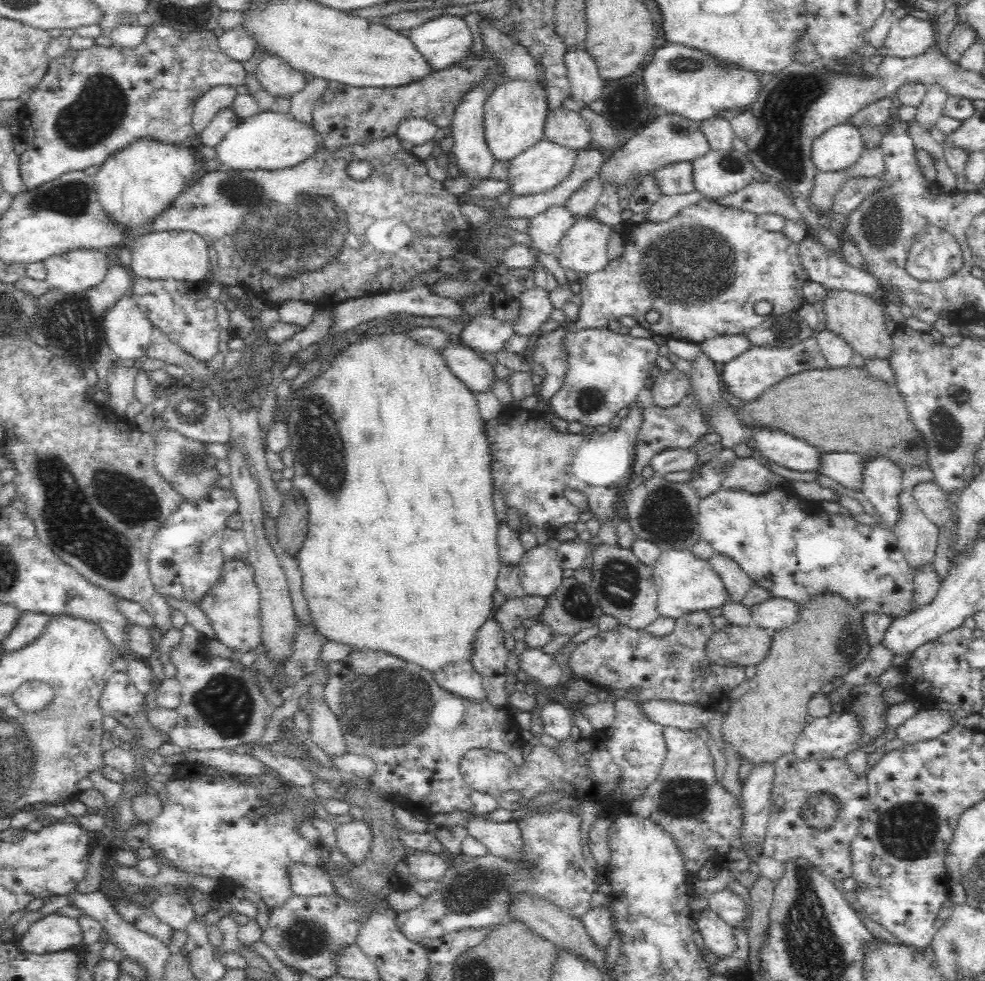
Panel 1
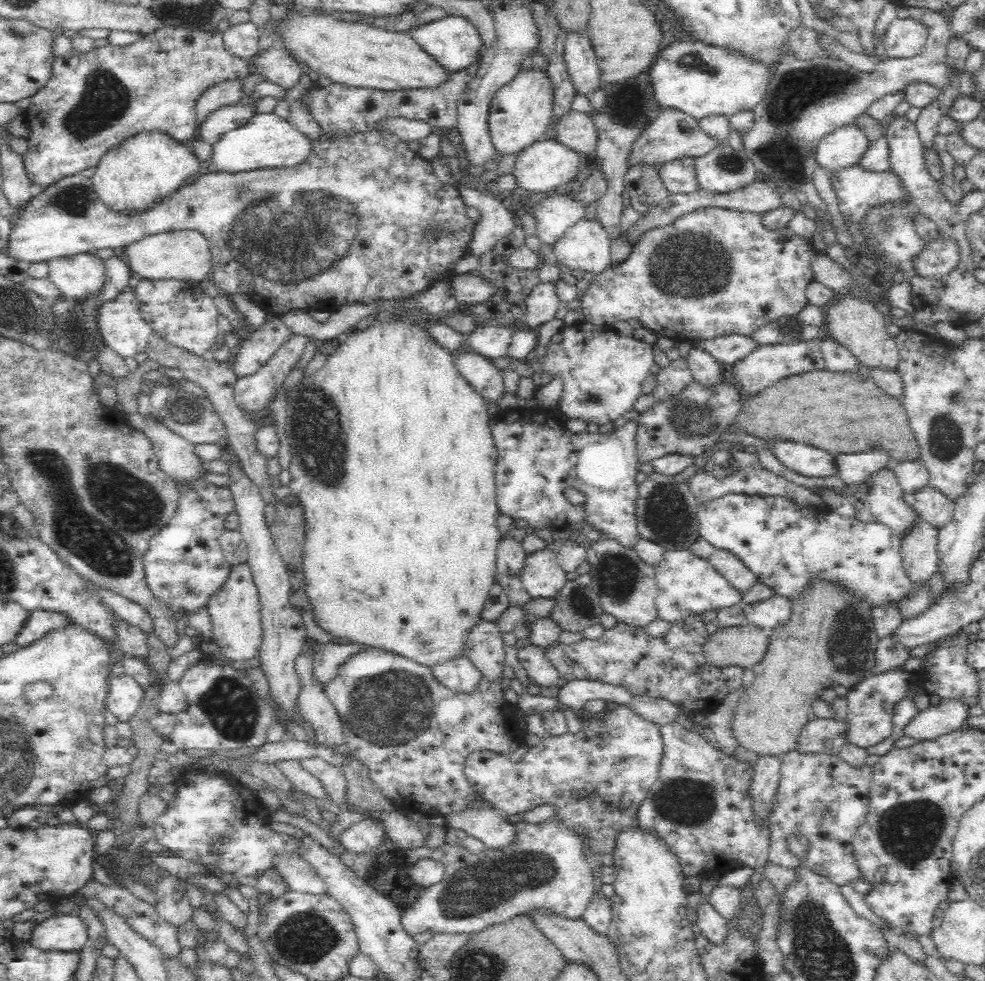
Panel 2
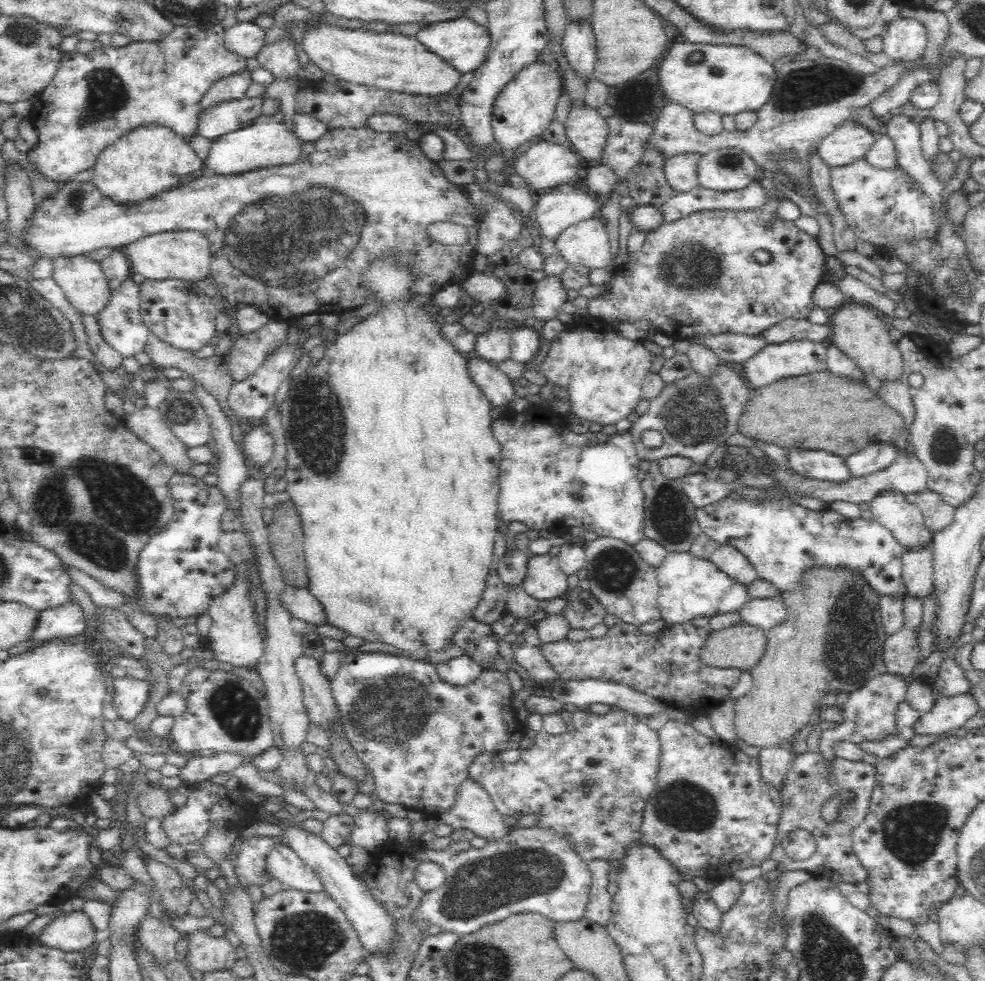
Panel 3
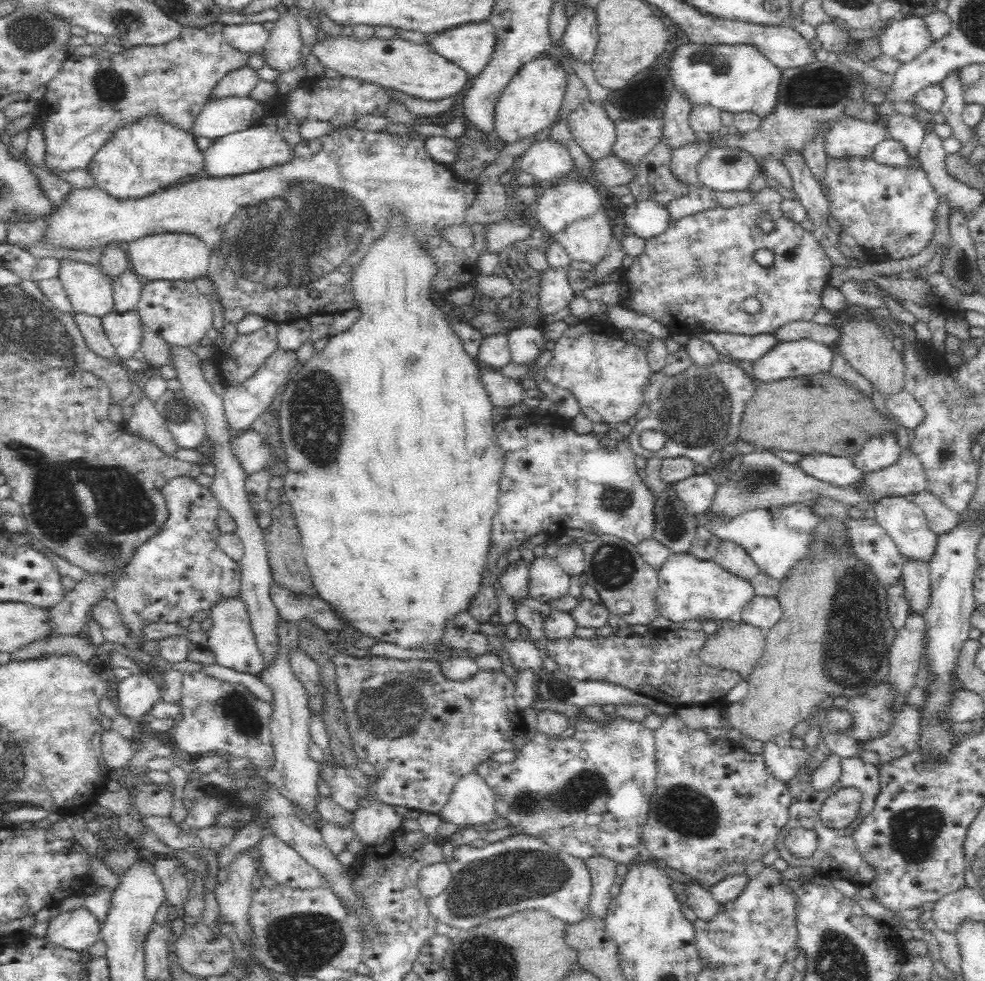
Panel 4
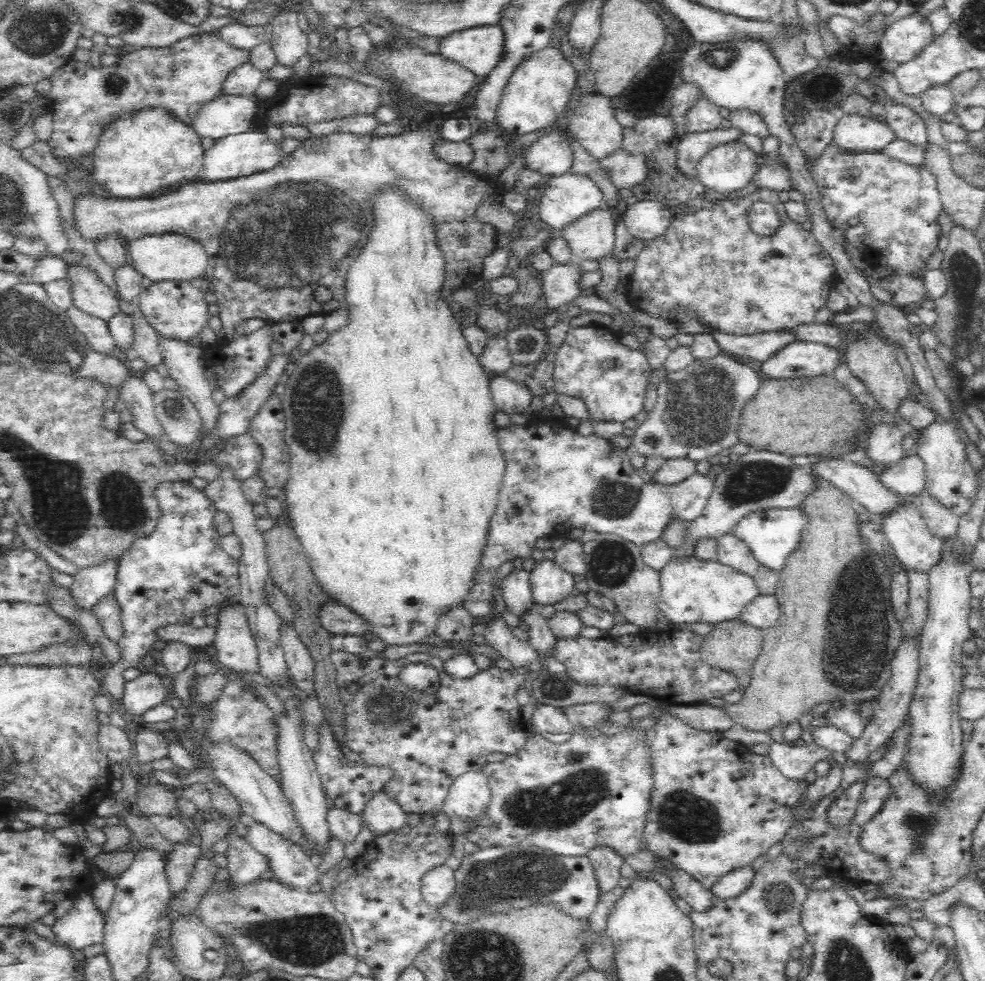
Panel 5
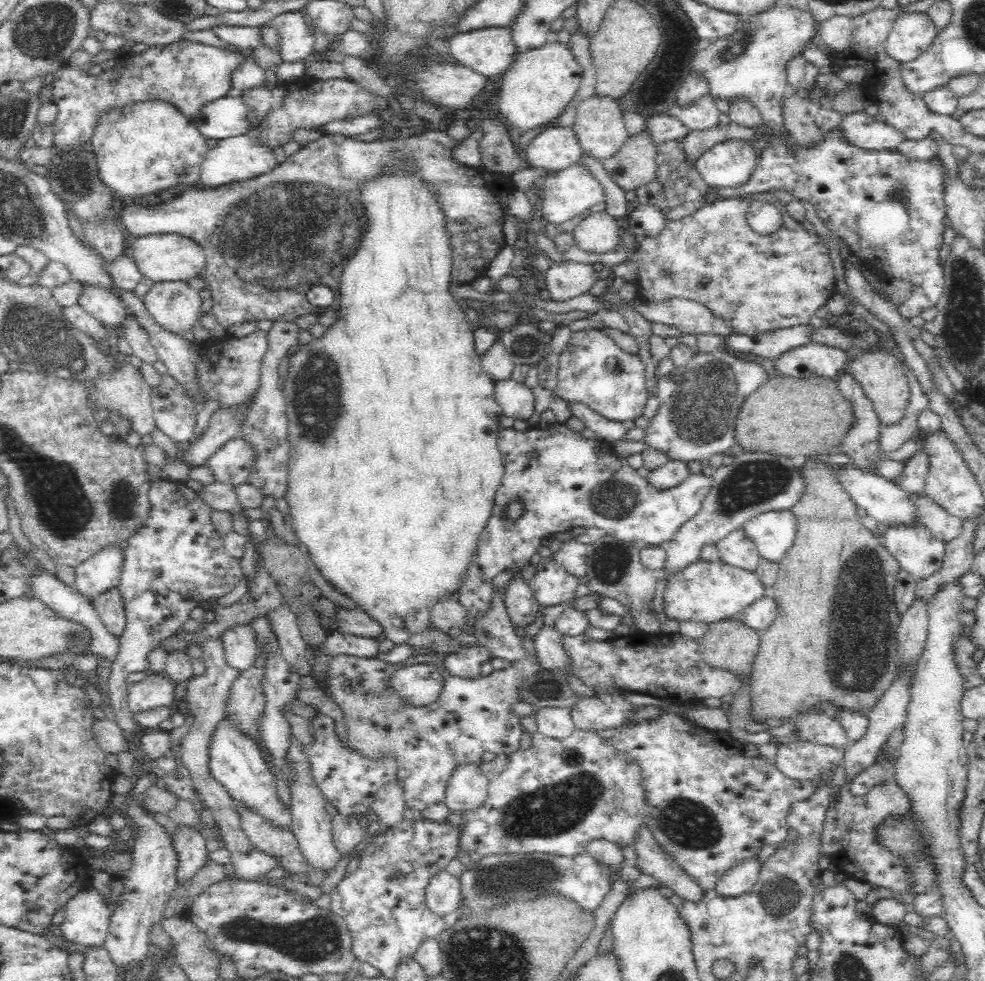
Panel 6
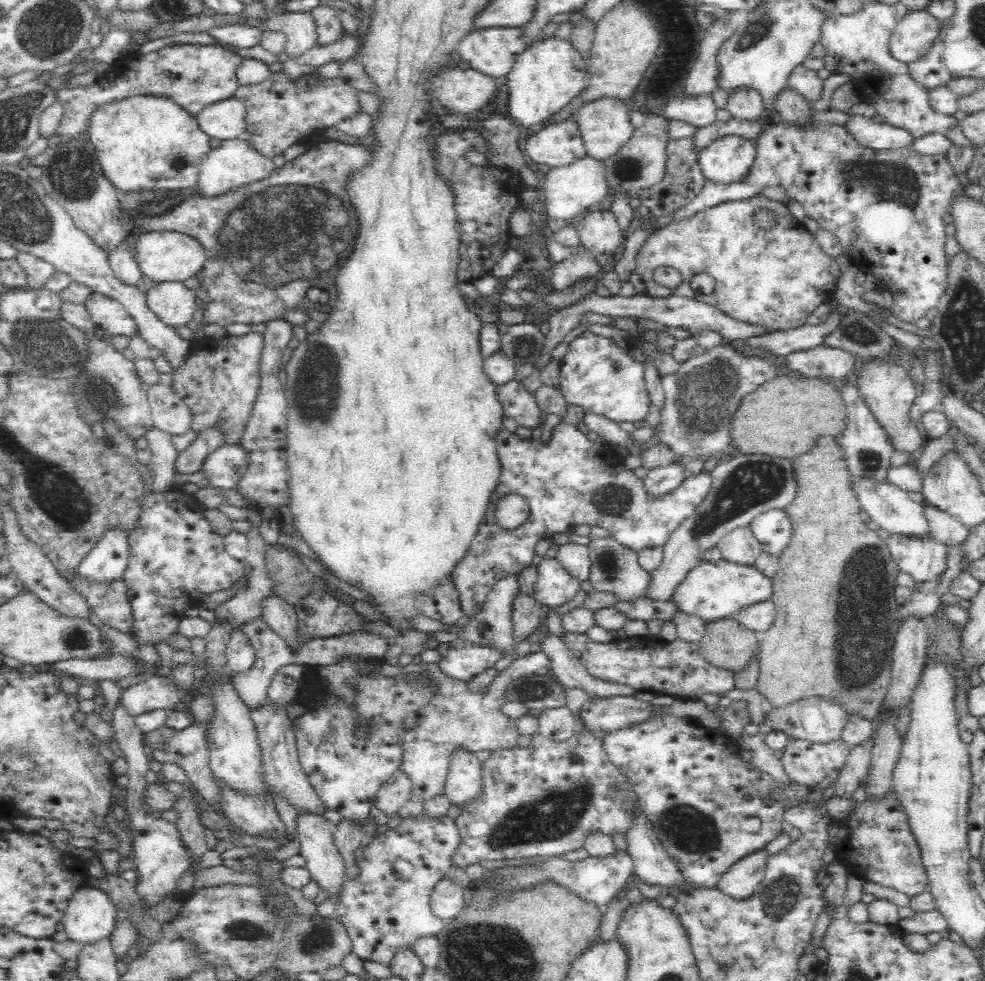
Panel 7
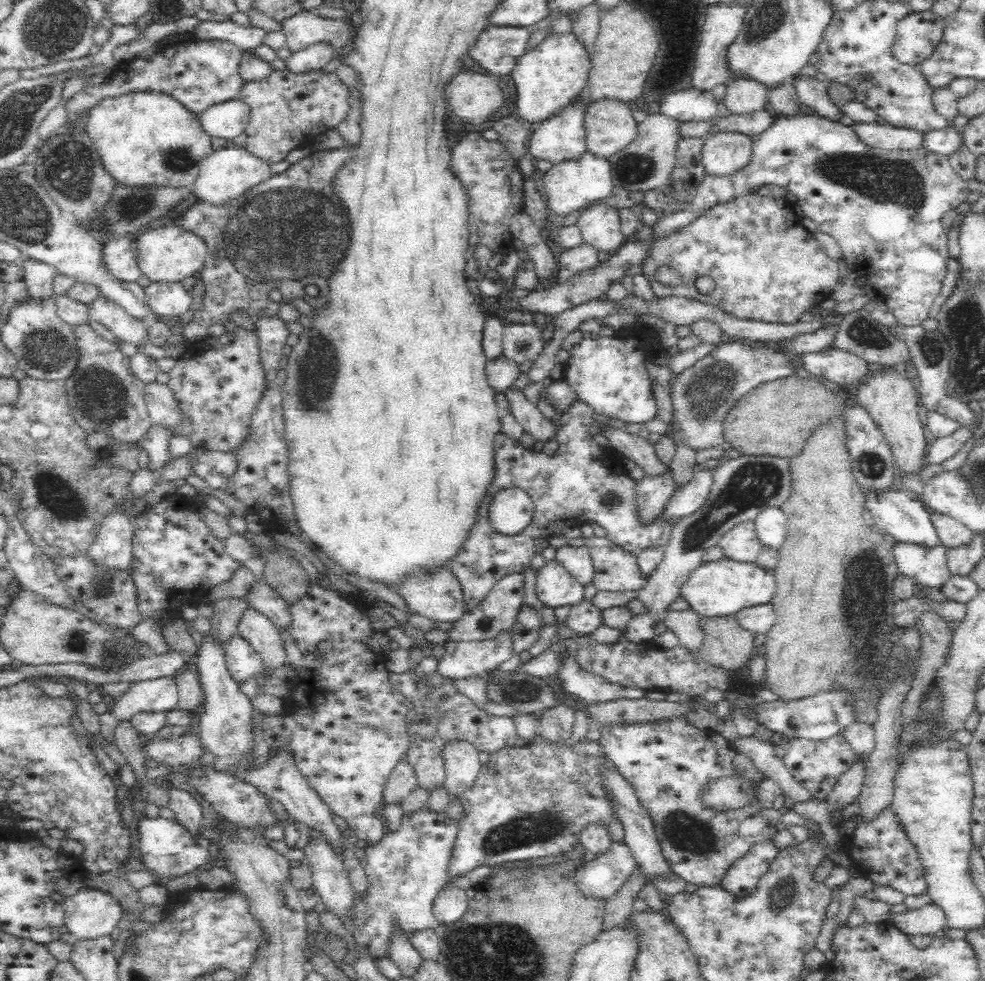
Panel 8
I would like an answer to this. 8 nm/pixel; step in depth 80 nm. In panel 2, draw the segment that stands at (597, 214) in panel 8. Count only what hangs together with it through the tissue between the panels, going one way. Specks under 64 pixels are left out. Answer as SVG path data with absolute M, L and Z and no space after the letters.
M593 216L569 226L552 245L561 265L598 275L611 264L609 234Z

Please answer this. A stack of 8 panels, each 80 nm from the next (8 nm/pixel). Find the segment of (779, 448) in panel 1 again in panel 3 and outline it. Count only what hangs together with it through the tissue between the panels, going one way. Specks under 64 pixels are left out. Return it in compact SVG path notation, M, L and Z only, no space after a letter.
M788 450L788 466L804 476L834 483L848 482L852 471L843 456L825 450Z

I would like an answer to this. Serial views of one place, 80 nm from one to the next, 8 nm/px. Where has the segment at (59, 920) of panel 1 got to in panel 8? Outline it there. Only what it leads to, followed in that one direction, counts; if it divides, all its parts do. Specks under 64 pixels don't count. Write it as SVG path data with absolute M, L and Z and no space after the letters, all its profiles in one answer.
M83 886L76 894L61 898L65 925L72 938L95 939L115 935L124 923L124 910L112 893Z

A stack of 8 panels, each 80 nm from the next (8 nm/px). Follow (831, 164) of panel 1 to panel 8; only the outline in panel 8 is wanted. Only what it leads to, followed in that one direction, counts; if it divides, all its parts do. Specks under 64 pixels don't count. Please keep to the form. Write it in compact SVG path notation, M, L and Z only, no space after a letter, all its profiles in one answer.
M881 121L856 122L852 127L868 146L884 150L924 149L925 133L916 129L900 128Z

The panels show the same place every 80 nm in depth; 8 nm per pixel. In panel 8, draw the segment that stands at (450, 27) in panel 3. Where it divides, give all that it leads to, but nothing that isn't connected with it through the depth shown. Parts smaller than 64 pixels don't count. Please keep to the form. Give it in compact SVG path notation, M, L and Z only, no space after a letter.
M488 25L474 49L470 62L478 62L492 76L510 75L518 58L529 50L528 40L533 29L523 26Z

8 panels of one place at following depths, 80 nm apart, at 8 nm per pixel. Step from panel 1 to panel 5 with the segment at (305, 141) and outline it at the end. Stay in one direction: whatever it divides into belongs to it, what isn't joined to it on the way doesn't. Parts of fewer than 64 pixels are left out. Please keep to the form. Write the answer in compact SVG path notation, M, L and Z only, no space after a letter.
M256 129L240 134L228 135L215 141L211 148L204 152L203 177L206 182L226 182L234 178L252 176L252 174L272 170L280 164L284 155L278 144L275 144L268 135Z

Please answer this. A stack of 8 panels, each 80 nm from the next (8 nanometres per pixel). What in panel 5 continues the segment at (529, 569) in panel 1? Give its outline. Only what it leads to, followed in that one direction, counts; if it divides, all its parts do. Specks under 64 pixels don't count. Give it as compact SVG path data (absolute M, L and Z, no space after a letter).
M552 559L536 561L529 573L532 596L539 606L558 604L568 598L574 592L575 581L573 574L562 570Z

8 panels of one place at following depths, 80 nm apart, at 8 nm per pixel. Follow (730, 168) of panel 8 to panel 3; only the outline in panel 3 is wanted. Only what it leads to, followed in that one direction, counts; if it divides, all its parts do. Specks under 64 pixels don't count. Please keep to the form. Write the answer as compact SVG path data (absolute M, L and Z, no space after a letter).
M739 148L711 150L698 162L700 185L717 191L744 189L761 174L754 159Z

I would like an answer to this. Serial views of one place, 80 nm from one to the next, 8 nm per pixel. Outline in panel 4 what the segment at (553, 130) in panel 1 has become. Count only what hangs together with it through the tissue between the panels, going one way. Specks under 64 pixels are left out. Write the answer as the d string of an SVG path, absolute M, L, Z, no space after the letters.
M587 97L581 105L570 112L566 118L567 125L570 131L572 131L572 137L574 137L576 143L594 160L611 155L614 144L616 144L616 123L610 119L610 116L608 116L606 110L604 110L605 100L606 99L602 99L601 101L594 102L590 101L590 98Z

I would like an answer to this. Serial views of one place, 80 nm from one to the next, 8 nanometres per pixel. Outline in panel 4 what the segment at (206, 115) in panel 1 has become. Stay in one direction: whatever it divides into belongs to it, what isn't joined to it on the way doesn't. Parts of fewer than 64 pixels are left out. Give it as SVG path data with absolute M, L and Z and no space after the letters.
M242 66L240 69L232 70L226 74L218 86L214 88L212 98L226 98L233 96L246 97L250 96L250 92L254 90L254 86L258 84L258 71L250 66Z

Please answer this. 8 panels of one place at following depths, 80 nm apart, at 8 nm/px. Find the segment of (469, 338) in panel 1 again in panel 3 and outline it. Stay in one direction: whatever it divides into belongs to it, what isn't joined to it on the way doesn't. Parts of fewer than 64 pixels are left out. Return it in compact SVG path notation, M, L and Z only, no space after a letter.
M503 323L493 328L487 334L478 334L477 342L474 344L476 354L490 363L496 365L510 359L511 356L511 330L506 328Z

